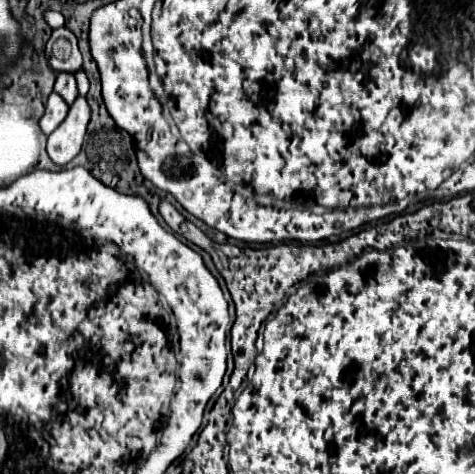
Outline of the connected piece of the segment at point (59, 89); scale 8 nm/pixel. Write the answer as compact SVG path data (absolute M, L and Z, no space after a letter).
M57 74L55 92L71 106L75 102L75 98L77 98L77 82L75 82L75 76L71 76L71 74Z

